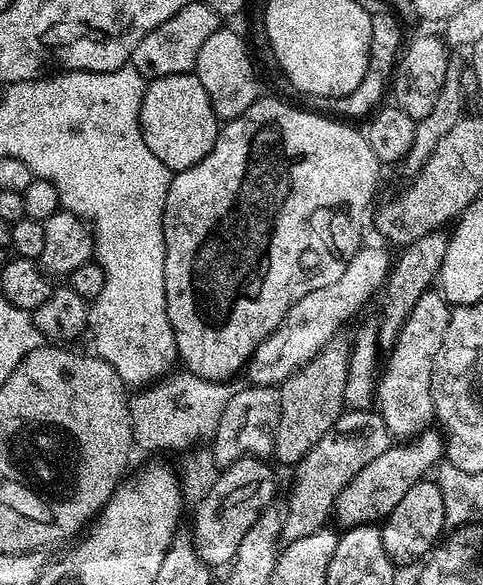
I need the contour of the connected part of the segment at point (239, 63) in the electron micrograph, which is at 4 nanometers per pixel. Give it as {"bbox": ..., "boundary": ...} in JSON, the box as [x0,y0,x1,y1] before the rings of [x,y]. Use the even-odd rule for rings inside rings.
{"bbox":[195,27,259,122],"boundary":[[[222,27],[203,43],[199,50],[199,59],[195,70],[199,83],[203,83],[203,91],[207,91],[207,99],[211,99],[211,107],[222,122],[234,121],[247,107],[251,107],[259,99],[257,93],[257,73],[253,70],[253,57],[245,46],[245,41],[228,27]]]}

